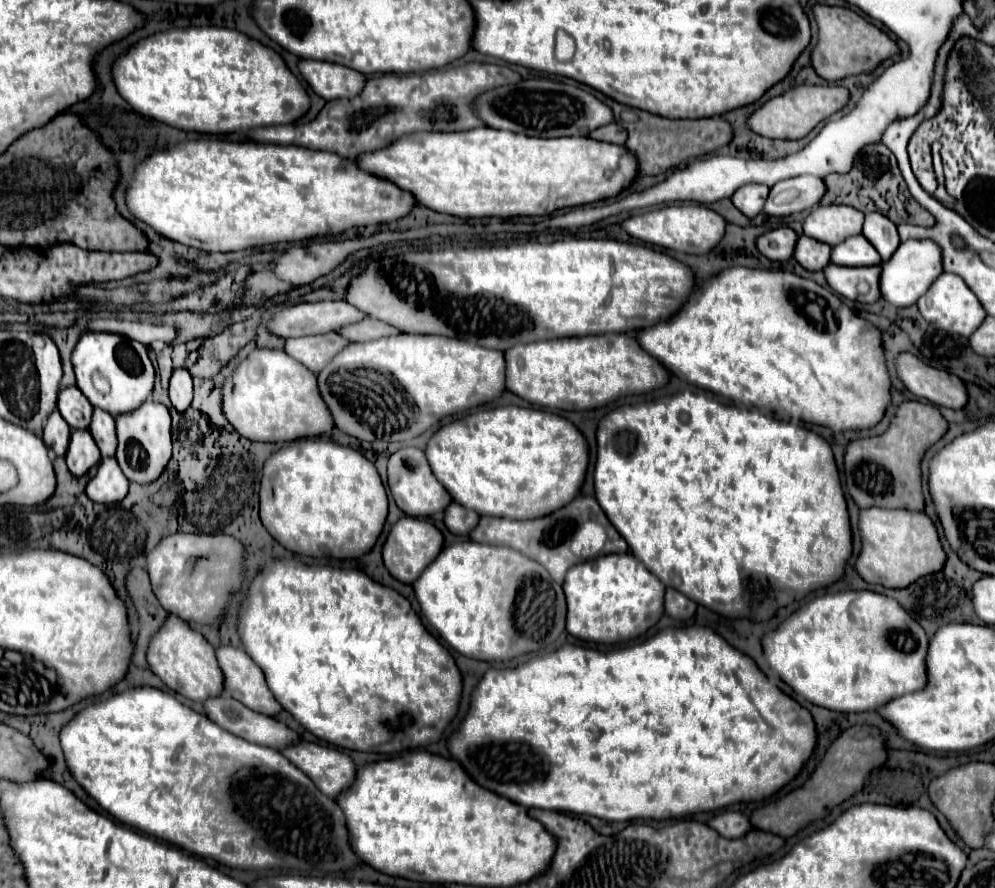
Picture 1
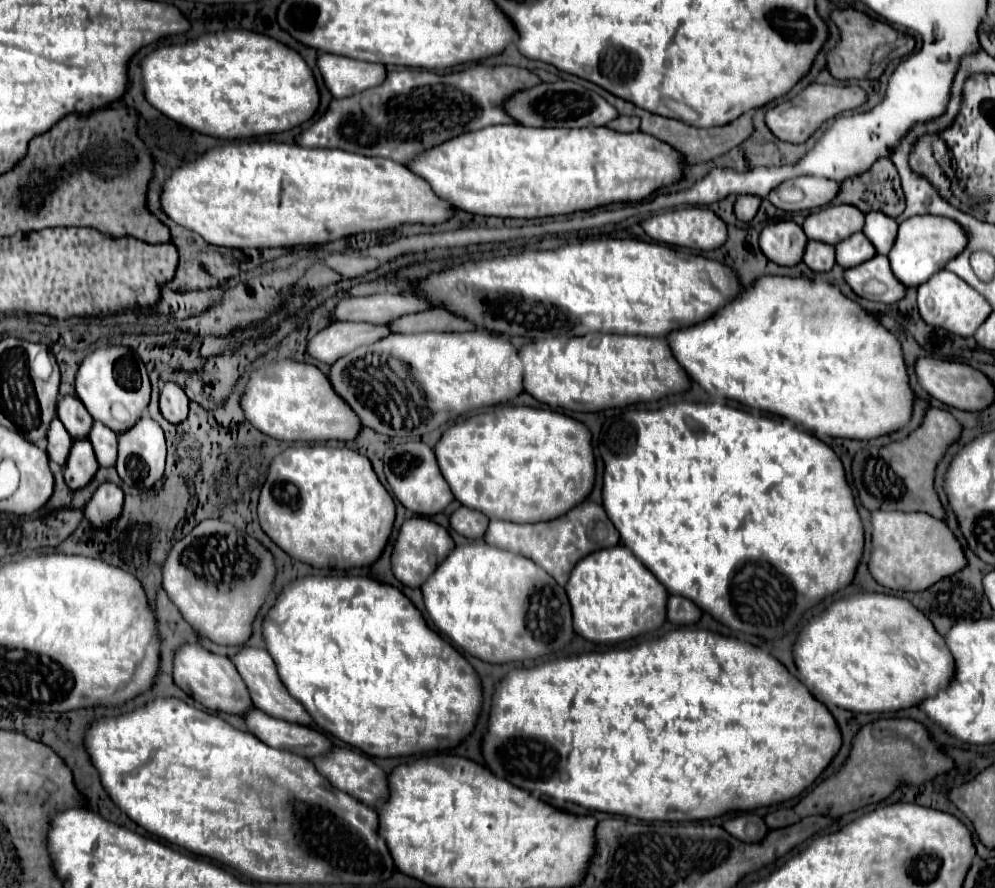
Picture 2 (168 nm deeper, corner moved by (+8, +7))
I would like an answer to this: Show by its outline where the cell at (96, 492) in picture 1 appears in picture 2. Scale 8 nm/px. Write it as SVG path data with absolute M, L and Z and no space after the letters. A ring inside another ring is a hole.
M101 483L95 493L91 495L91 499L85 505L85 515L89 517L89 521L97 521L97 525L101 521L113 521L113 517L117 517L117 513L121 513L121 505L123 505L123 489L115 483Z

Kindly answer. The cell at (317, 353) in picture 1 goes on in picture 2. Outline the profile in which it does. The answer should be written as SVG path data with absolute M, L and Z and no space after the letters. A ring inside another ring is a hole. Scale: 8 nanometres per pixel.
M337 321L321 329L319 333L315 333L313 339L307 341L307 353L313 359L331 365L333 361L337 361L337 357L343 357L345 353L351 353L359 345L377 341L385 335L389 335L389 329L385 329L383 325Z

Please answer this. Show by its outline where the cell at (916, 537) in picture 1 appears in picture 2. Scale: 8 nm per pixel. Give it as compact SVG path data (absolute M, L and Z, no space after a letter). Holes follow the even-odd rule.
M873 511L871 513L871 557L869 573L873 579L895 591L927 589L941 577L949 577L961 565L965 565L963 549L953 533L941 519L927 513L903 513L903 511Z

